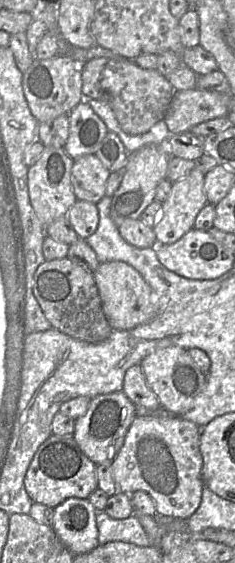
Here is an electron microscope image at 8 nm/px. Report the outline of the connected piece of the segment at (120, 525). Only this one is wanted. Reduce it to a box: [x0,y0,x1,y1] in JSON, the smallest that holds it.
[96,512,151,546]

